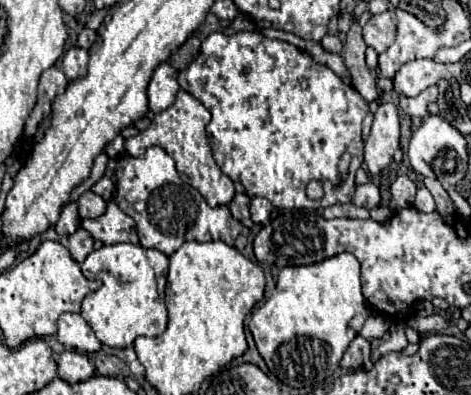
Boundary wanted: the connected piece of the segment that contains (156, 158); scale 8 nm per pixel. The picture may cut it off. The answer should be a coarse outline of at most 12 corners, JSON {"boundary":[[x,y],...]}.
{"boundary":[[159,146],[121,156],[113,200],[141,246],[233,246],[241,222],[211,208]]}

